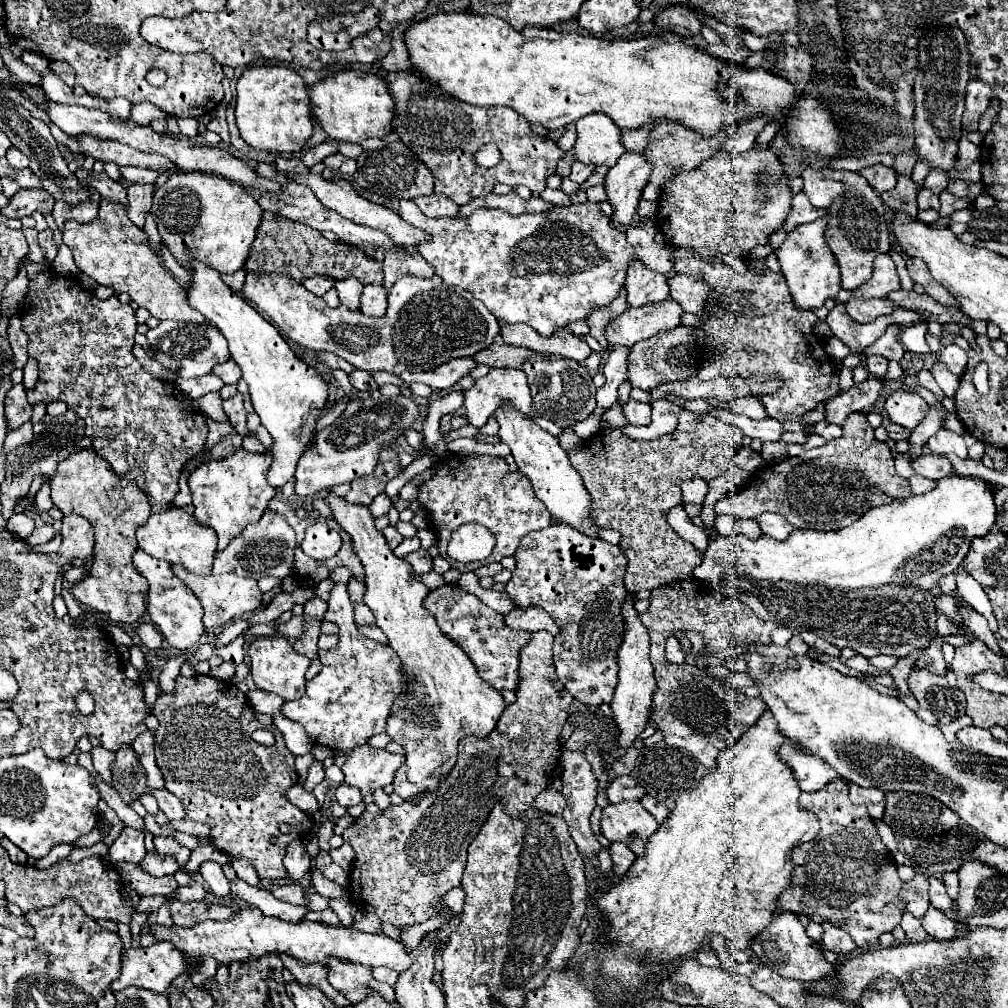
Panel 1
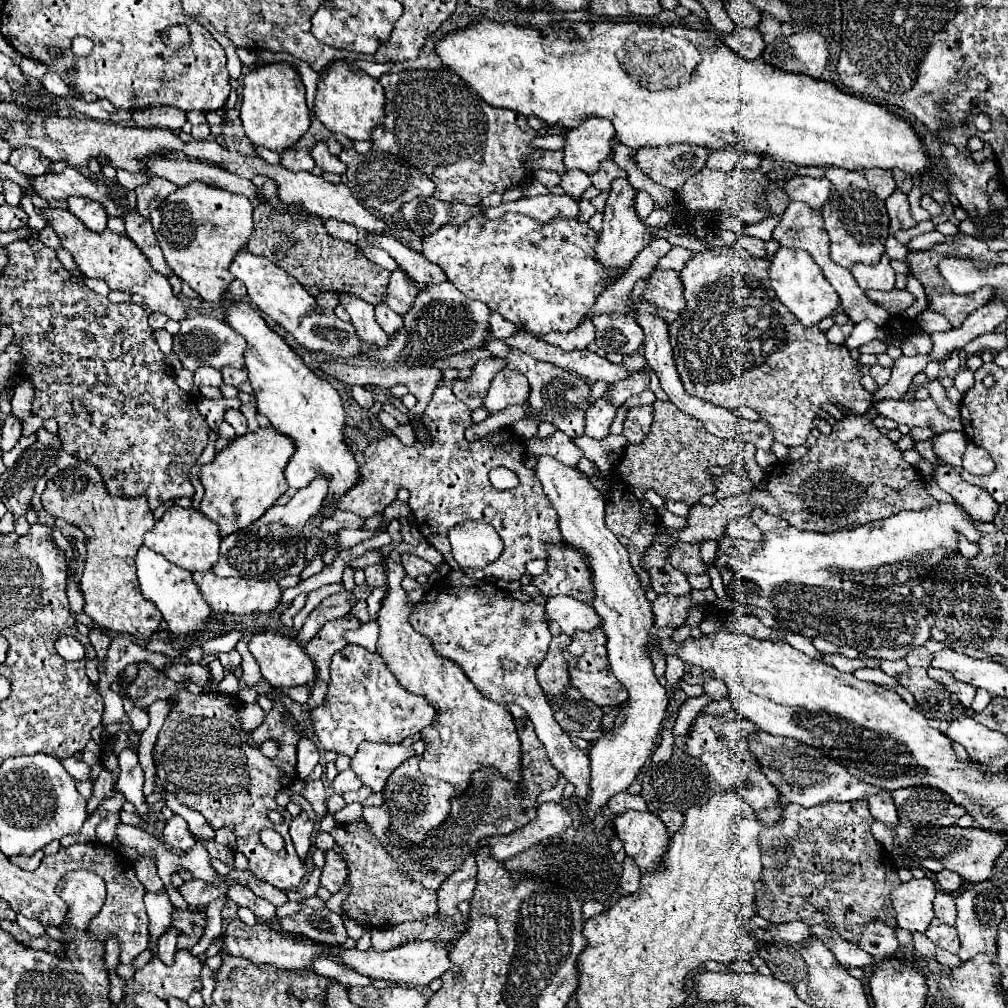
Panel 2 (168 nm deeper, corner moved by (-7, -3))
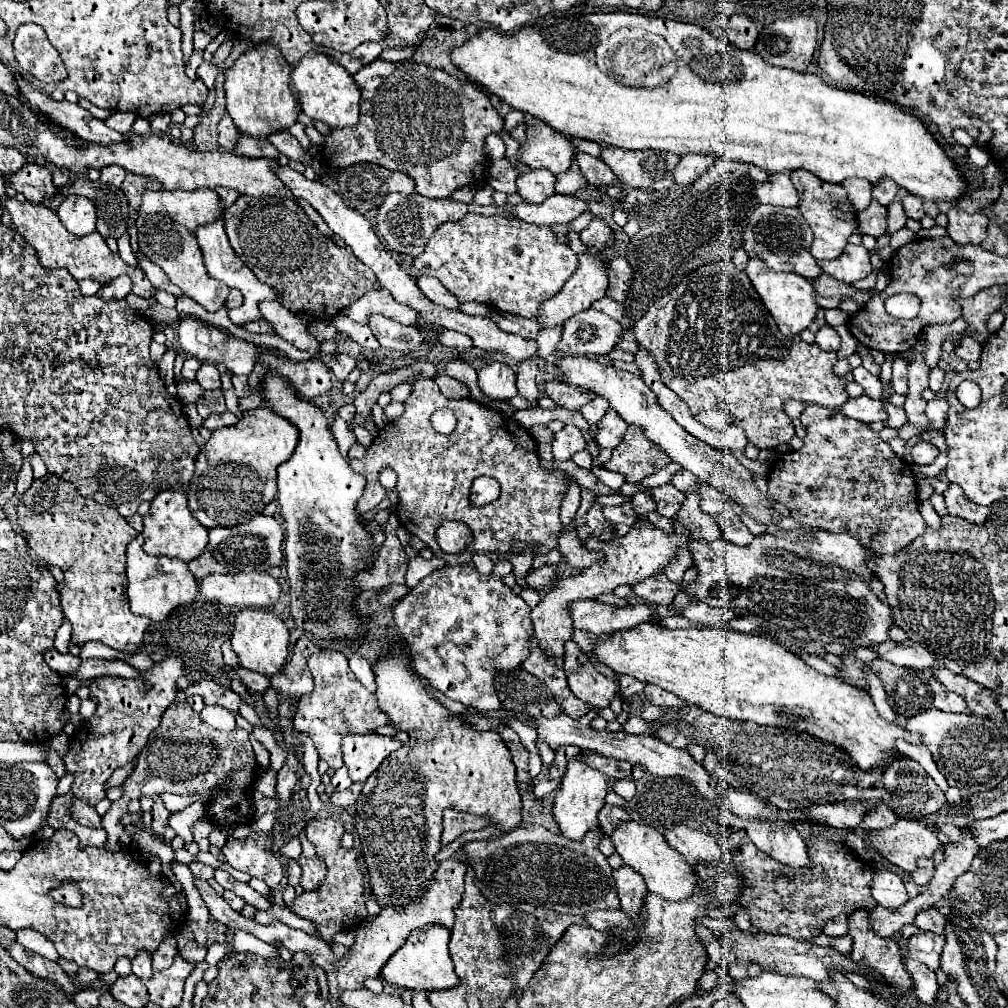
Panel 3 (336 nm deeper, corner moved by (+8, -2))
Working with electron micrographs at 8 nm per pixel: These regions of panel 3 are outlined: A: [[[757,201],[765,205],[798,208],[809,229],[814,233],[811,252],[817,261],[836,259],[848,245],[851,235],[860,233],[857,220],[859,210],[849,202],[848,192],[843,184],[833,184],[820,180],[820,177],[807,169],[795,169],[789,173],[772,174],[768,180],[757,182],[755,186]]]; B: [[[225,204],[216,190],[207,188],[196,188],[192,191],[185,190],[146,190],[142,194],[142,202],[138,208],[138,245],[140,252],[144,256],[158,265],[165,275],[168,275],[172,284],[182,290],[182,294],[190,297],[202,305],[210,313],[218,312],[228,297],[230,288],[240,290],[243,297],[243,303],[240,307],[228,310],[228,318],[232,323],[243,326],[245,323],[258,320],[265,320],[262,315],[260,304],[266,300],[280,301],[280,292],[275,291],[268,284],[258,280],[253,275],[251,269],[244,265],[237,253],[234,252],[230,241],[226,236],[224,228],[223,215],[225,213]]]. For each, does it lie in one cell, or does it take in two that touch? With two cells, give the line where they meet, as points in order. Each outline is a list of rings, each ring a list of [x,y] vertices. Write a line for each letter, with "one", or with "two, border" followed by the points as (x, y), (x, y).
A: two, border (788, 173), (799, 197), (797, 207)
B: two, border (222, 220), (202, 224), (193, 231), (206, 272), (231, 287)

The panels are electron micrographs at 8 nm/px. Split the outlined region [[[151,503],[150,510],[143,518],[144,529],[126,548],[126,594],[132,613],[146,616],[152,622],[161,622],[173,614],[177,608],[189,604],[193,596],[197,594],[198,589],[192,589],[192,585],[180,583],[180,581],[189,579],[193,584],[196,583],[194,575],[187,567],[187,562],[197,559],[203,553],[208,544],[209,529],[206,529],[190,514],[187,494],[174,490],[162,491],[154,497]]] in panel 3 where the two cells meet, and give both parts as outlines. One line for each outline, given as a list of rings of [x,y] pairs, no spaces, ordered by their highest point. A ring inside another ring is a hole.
[[[174,490],[162,491],[151,503],[150,510],[143,518],[144,529],[141,531],[144,552],[153,557],[180,559],[184,563],[197,559],[208,544],[209,529],[190,514],[187,494]]]
[[[138,534],[126,548],[126,594],[132,613],[140,616],[146,616],[152,622],[161,622],[177,608],[189,604],[193,596],[197,594],[198,589],[192,589],[188,583],[180,583],[189,579],[193,584],[196,583],[194,575],[187,567],[187,563],[180,559],[171,559],[168,557],[153,557],[146,554],[143,550],[144,538]]]

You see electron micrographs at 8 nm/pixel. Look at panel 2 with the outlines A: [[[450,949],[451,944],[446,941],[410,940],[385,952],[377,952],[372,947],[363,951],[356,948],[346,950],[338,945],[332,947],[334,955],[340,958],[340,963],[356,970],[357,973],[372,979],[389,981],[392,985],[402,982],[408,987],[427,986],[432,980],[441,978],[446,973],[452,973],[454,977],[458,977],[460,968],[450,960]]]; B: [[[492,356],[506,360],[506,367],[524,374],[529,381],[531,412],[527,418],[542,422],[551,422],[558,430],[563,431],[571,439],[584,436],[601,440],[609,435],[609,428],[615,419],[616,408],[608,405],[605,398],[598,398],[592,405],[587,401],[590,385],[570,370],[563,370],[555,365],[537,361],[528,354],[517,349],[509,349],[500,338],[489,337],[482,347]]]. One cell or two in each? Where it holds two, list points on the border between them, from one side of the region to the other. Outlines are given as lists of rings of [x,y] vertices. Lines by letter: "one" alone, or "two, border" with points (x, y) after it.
A: one
B: two, border (590, 404), (584, 412), (584, 434)

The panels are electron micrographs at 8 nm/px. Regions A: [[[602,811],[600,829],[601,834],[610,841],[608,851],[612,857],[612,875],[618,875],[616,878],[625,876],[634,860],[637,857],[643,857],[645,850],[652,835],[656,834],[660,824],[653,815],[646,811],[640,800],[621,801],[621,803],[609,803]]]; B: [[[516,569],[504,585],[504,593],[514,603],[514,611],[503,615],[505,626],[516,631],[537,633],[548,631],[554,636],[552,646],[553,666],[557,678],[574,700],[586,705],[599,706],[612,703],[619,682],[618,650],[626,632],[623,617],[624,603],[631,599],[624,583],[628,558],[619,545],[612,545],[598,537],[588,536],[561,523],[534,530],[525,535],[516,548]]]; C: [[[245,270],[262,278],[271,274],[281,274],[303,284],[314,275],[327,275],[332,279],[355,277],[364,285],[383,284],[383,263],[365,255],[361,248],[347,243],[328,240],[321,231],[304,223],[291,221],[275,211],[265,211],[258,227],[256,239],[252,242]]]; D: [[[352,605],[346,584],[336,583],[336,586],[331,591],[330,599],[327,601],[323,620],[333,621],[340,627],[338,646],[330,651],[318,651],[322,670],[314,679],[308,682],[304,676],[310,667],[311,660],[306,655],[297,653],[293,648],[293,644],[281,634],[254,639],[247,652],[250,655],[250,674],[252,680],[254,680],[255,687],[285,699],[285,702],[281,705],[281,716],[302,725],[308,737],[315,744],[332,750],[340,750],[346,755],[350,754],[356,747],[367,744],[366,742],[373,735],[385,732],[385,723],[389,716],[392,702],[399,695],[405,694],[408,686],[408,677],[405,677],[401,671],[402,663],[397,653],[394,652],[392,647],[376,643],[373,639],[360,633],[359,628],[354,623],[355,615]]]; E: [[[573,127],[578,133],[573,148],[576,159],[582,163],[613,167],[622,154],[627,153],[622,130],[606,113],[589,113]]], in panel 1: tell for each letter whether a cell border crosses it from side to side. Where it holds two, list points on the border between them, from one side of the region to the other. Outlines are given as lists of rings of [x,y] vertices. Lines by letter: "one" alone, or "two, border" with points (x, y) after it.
A: two, border (610, 842), (623, 842), (637, 856)
B: two, border (515, 608), (538, 607), (542, 609), (558, 628), (554, 636)
C: one
D: two, border (307, 682), (304, 686), (304, 693), (299, 698), (285, 701)
E: one

